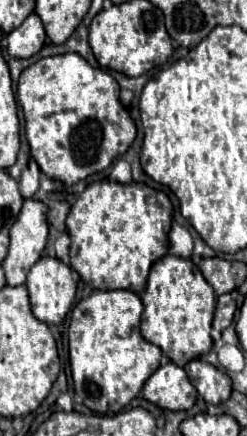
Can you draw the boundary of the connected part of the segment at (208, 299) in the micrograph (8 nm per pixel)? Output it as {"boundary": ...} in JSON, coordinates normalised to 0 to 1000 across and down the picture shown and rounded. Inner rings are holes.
{"boundary":[[[668,585],[619,603],[587,663],[563,672],[579,690],[571,768],[636,791],[725,842],[773,823],[854,805],[854,736],[870,718],[870,667],[773,594]]]}

